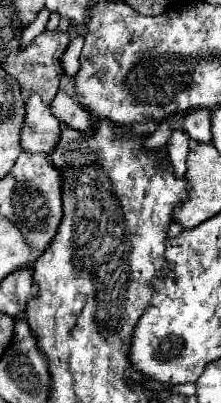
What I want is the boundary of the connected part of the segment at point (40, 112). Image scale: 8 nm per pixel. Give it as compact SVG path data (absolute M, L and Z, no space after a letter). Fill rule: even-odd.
M33 93L25 103L25 119L21 127L21 147L27 153L45 153L49 155L59 143L61 127L59 121L51 115L49 105Z

